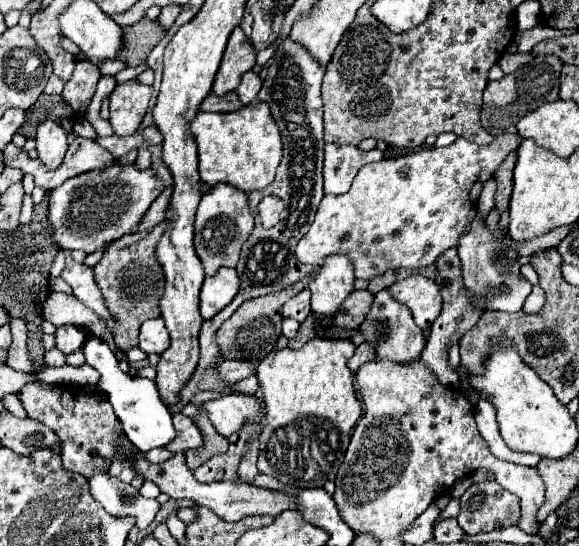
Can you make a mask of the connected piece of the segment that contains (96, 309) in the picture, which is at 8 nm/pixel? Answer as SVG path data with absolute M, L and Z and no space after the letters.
M65 251L65 269L61 271L61 279L73 287L73 297L77 297L85 307L89 307L93 313L97 313L109 331L115 329L115 321L111 319L109 309L105 307L105 299L101 295L101 289L97 287L93 267L87 267L85 263L77 263L71 257L71 251Z

